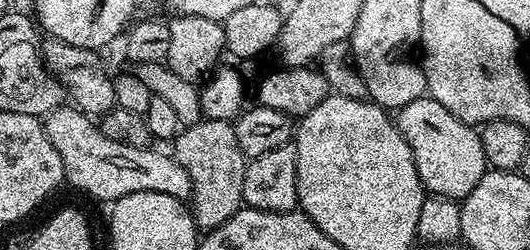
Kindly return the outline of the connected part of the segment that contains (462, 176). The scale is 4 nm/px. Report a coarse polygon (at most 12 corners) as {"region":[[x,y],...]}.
{"region":[[430,97],[398,108],[424,192],[461,201],[489,169],[479,131]]}

